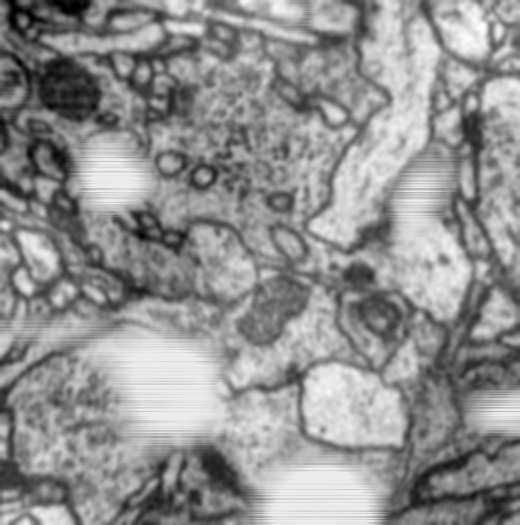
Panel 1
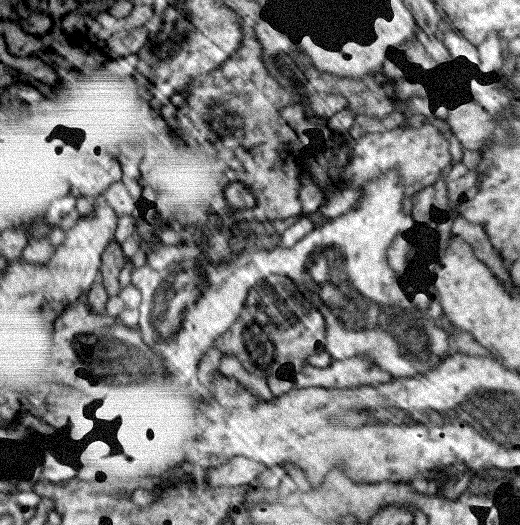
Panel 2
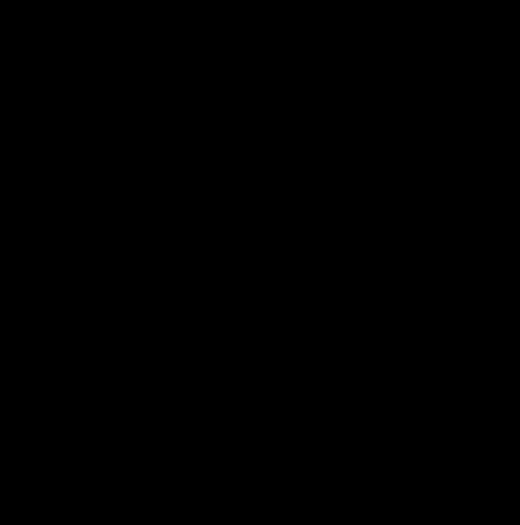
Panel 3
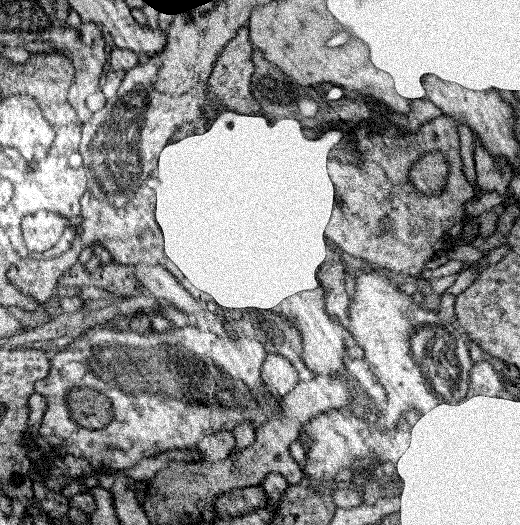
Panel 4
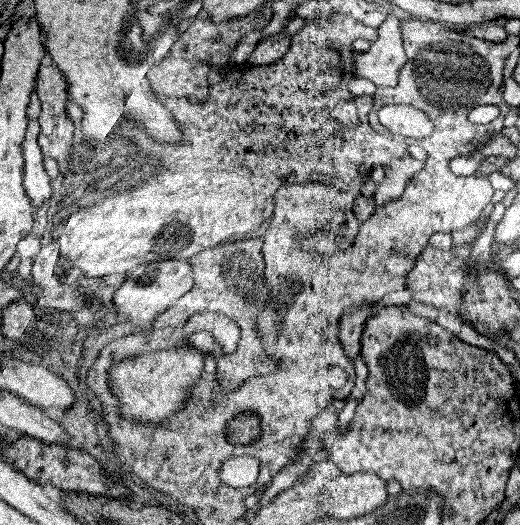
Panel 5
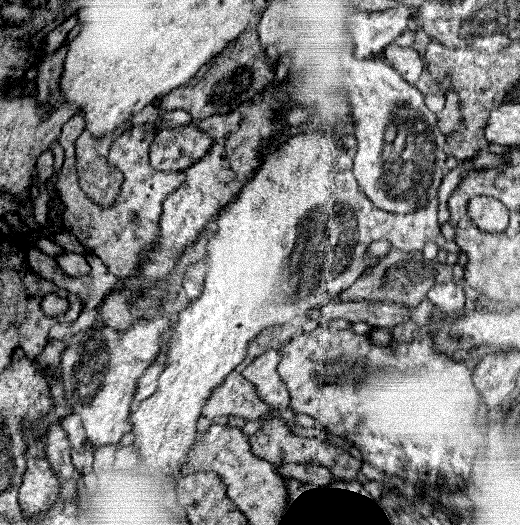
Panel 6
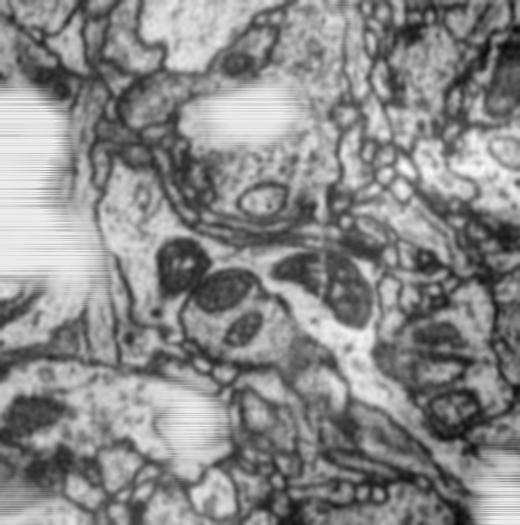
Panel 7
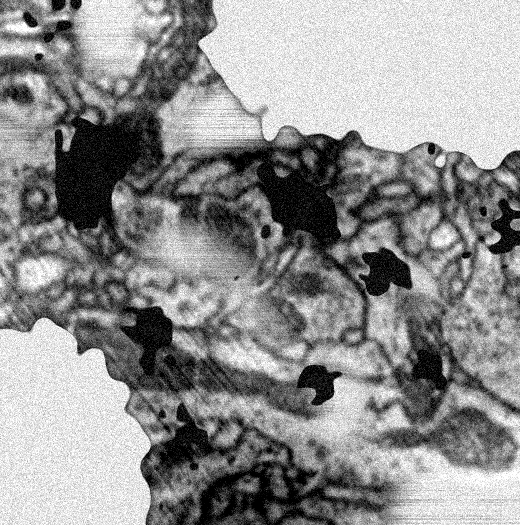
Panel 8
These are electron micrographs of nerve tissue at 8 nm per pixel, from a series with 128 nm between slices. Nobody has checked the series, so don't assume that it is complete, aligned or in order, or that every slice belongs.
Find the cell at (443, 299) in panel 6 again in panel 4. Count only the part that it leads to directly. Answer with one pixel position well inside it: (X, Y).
(71, 305)

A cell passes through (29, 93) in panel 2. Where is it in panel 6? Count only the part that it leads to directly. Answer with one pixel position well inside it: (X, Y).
(512, 123)

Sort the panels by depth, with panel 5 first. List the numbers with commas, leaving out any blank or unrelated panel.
5, 1, 7, 2, 8, 4, 6

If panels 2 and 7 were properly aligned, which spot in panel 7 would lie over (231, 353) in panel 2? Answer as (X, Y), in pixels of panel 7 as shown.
(277, 328)

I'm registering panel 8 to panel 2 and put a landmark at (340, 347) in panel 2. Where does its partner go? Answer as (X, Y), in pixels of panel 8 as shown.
(367, 320)

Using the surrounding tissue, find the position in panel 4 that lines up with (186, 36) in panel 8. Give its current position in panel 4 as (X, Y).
(170, 60)

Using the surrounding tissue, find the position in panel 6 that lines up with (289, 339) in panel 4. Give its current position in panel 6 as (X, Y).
(242, 338)

